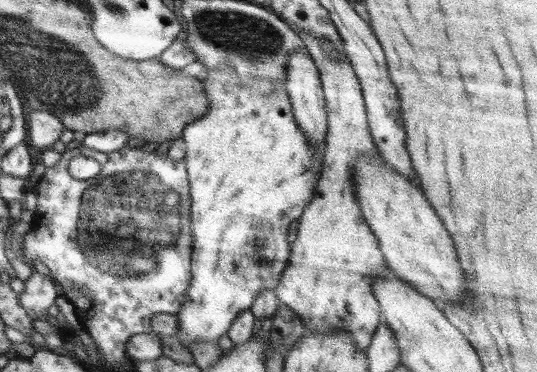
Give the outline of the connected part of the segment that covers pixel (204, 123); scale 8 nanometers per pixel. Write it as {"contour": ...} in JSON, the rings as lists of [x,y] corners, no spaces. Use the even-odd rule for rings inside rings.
{"contour":[[[234,69],[228,70],[208,70],[206,78],[202,80],[206,95],[210,99],[209,109],[207,113],[198,118],[196,122],[188,124],[182,132],[182,140],[186,144],[185,167],[187,168],[187,177],[189,178],[189,194],[191,198],[191,229],[193,232],[193,248],[192,264],[191,264],[191,279],[190,286],[187,290],[185,301],[182,303],[180,310],[177,312],[177,321],[179,322],[179,332],[176,332],[176,338],[180,340],[183,347],[190,351],[191,344],[194,341],[212,341],[218,342],[220,338],[227,334],[232,321],[242,312],[248,310],[256,295],[261,290],[274,289],[278,286],[281,274],[287,267],[289,262],[289,254],[291,245],[288,242],[287,234],[289,233],[289,224],[294,220],[299,219],[304,209],[308,207],[308,203],[312,201],[312,196],[315,195],[315,188],[323,169],[323,158],[318,158],[315,155],[315,150],[312,145],[309,145],[309,140],[302,134],[302,130],[298,128],[296,120],[294,120],[292,105],[282,83],[276,86],[268,86],[268,81],[250,81],[250,86],[238,86],[234,80]],[[254,242],[254,246],[258,246],[254,252],[262,256],[264,264],[270,266],[244,266],[244,256],[250,256],[250,244]]]}

